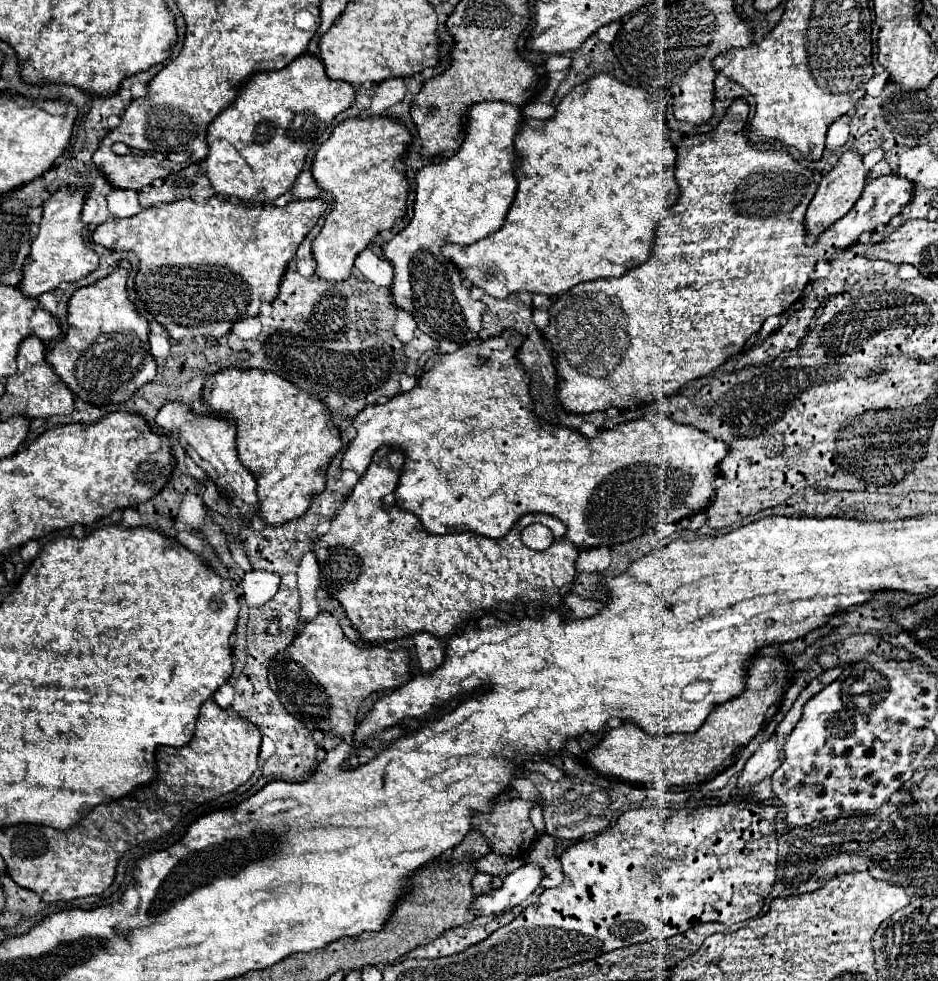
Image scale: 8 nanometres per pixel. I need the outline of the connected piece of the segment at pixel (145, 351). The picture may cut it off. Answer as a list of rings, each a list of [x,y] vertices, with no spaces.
[[[123,260],[109,276],[75,290],[67,308],[69,330],[45,358],[67,388],[93,406],[121,404],[155,378],[155,360],[147,340],[149,324],[135,310],[125,290],[129,268],[129,262]]]

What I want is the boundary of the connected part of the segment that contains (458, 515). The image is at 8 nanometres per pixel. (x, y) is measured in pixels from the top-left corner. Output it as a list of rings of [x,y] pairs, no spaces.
[[[505,330],[505,336],[495,336],[489,340],[465,344],[453,354],[431,356],[427,360],[425,372],[421,374],[421,378],[417,380],[417,386],[413,390],[393,396],[387,404],[365,406],[365,410],[361,410],[361,414],[357,414],[357,418],[353,420],[357,436],[351,440],[349,448],[343,454],[341,470],[353,470],[357,474],[363,474],[367,470],[371,456],[381,446],[393,446],[393,448],[401,450],[401,454],[405,456],[405,462],[403,462],[401,474],[399,474],[399,484],[395,488],[397,506],[405,512],[415,514],[429,534],[453,534],[453,532],[467,532],[469,530],[469,532],[477,532],[487,538],[501,538],[513,528],[513,524],[521,516],[525,516],[529,512],[543,512],[543,514],[551,514],[551,516],[559,518],[567,526],[565,538],[569,542],[573,542],[577,546],[577,550],[587,550],[587,548],[595,548],[595,546],[611,548],[615,544],[621,544],[621,542],[639,538],[645,532],[651,532],[661,522],[677,522],[685,516],[691,516],[691,514],[707,508],[709,500],[715,496],[715,490],[713,490],[713,480],[717,478],[715,466],[727,454],[727,446],[723,442],[709,438],[705,432],[695,430],[693,426],[677,424],[663,414],[647,414],[645,418],[631,420],[629,424],[621,424],[611,430],[603,430],[601,436],[597,436],[597,438],[587,438],[571,428],[549,426],[547,422],[543,422],[539,416],[533,414],[533,402],[531,402],[531,394],[529,394],[529,376],[525,374],[523,366],[519,364],[517,356],[515,356],[519,346],[521,346],[521,336],[517,332]]]

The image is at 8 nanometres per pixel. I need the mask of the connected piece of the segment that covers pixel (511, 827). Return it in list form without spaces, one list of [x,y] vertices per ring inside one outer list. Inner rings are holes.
[[[497,800],[489,812],[477,812],[475,814],[475,830],[481,832],[483,838],[489,842],[489,850],[499,856],[507,858],[523,858],[523,854],[531,848],[533,838],[535,838],[535,828],[529,820],[529,810],[533,808],[533,802],[529,800]]]

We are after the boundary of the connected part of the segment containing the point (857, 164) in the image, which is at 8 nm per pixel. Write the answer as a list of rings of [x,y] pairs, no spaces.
[[[849,150],[839,158],[835,168],[821,178],[817,192],[815,192],[815,196],[807,208],[807,214],[805,214],[805,234],[807,234],[809,244],[813,244],[833,222],[843,218],[853,208],[853,204],[857,202],[857,198],[863,192],[863,186],[867,184],[865,176],[867,176],[867,170],[861,162],[861,154]]]

